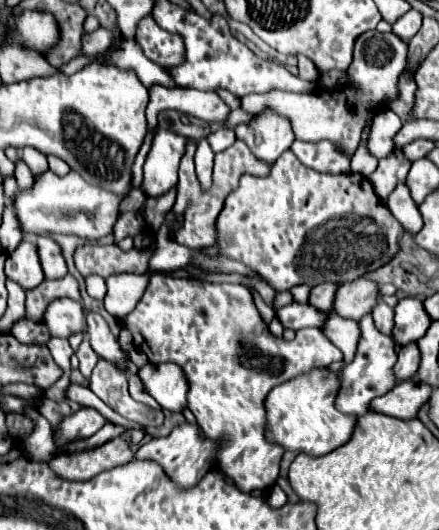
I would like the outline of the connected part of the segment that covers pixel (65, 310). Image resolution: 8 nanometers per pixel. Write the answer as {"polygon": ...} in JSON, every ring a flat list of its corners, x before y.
{"polygon":[[54,299,44,313,44,325,52,337,70,339,76,333,86,333,86,313,74,299]]}

